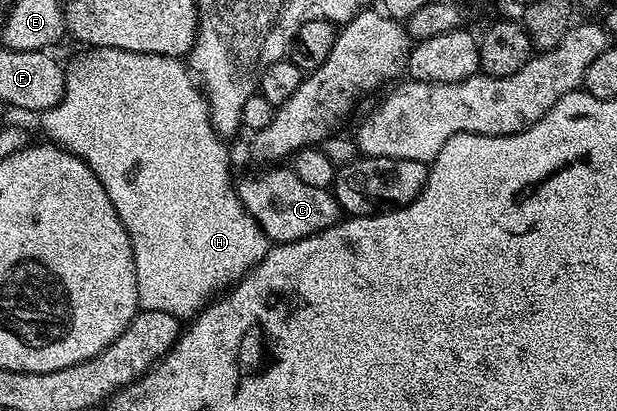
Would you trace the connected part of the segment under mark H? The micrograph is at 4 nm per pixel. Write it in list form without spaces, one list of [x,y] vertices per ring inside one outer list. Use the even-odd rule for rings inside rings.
[[[94,47],[84,53],[86,55],[71,60],[65,67],[65,92],[61,100],[51,109],[40,112],[41,127],[45,130],[44,138],[84,161],[91,173],[99,177],[103,189],[107,189],[107,197],[111,197],[111,205],[115,205],[115,213],[119,213],[119,221],[123,221],[123,229],[127,229],[127,237],[133,246],[138,308],[142,311],[171,313],[182,321],[188,320],[197,312],[204,311],[210,300],[232,288],[252,267],[263,261],[265,255],[261,247],[263,243],[271,241],[246,213],[237,197],[234,176],[229,176],[229,151],[221,144],[224,143],[222,136],[218,135],[211,125],[209,103],[188,66],[180,58],[159,53],[131,53],[110,47]]]

